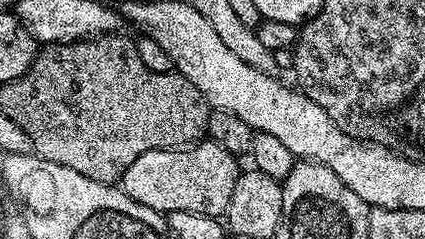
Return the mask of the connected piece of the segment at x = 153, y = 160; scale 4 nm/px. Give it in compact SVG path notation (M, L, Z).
M202 139L196 145L183 149L156 149L147 151L147 155L139 155L131 167L127 167L121 176L119 187L135 203L143 207L151 207L151 211L168 215L171 211L187 211L194 215L211 215L221 219L229 212L231 195L235 192L235 183L243 172L242 166L237 166L238 158L234 154L223 151L219 143Z

